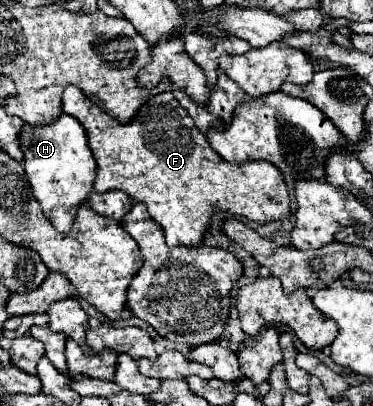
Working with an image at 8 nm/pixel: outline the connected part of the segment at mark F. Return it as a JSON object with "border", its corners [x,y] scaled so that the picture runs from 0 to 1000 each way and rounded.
{"border":[[[182,212],[172,222],[166,251],[172,251],[172,276],[204,291],[236,330],[236,355],[263,399],[252,468],[268,478],[290,468],[327,468],[359,498],[386,498],[397,507],[402,532],[440,562],[450,606],[509,606],[509,611],[536,606],[547,596],[547,576],[563,562],[568,527],[579,522],[617,522],[627,532],[654,532],[697,552],[718,552],[735,542],[772,542],[777,478],[756,424],[735,404],[708,394],[660,399],[649,409],[595,394],[590,379],[579,379],[558,360],[552,330],[542,330],[520,310],[520,296],[477,256],[461,227],[413,236],[408,256],[386,256],[370,286],[349,305],[316,305],[311,296],[300,296],[284,276],[263,271],[263,261],[252,261],[204,212]]]}

